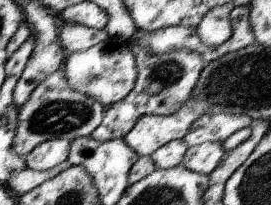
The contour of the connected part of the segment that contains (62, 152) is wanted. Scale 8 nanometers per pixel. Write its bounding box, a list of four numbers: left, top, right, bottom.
[24,139,71,171]

